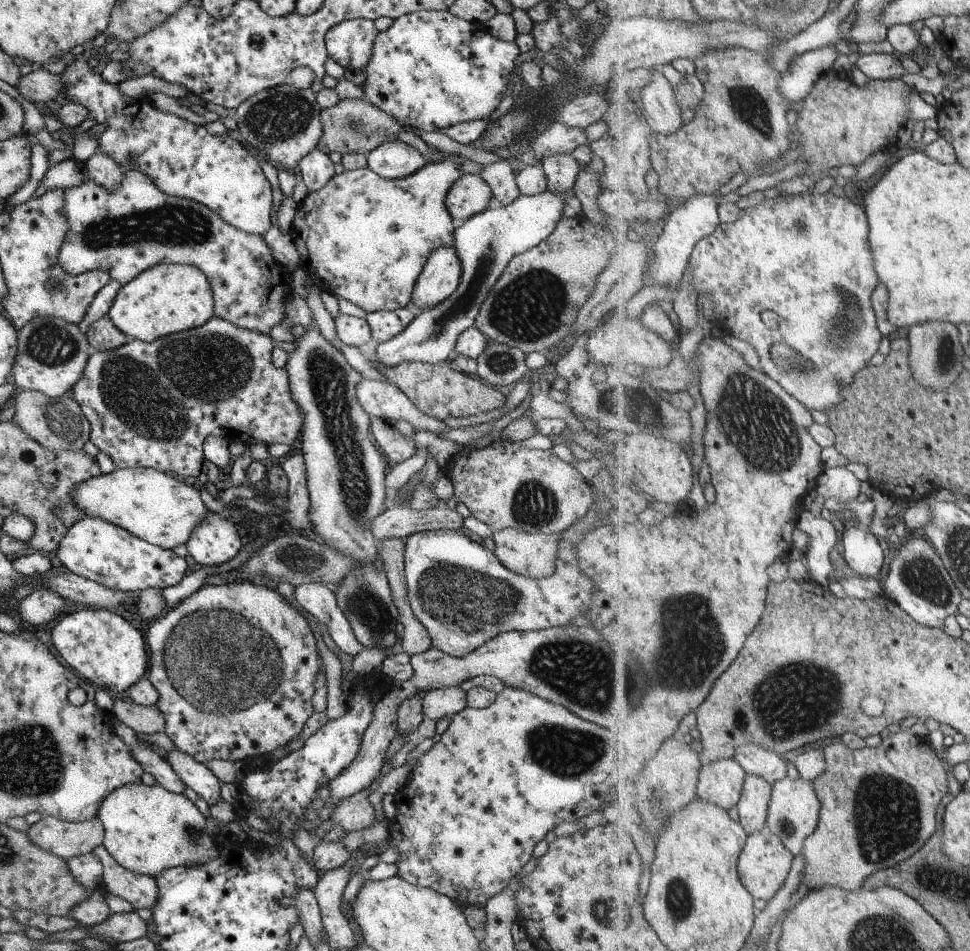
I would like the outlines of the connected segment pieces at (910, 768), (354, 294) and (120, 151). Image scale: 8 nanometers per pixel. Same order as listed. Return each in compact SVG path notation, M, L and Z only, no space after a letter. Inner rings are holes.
M901 730L899 733L890 734L882 739L881 743L874 748L865 747L864 749L855 750L837 739L825 748L824 754L826 756L827 770L814 780L815 792L823 804L817 828L809 838L806 838L802 850L803 856L806 858L806 878L804 880L809 884L809 889L822 887L823 885L835 885L848 891L859 891L863 888L864 882L872 874L884 871L889 867L897 866L900 862L918 853L930 841L935 828L937 828L937 820L935 820L937 808L939 808L939 804L942 804L943 799L949 794L949 774L947 774L941 758L935 754L935 750L931 747L928 740L912 735L908 730Z
M451 153L438 161L427 161L421 165L413 174L407 175L400 179L386 179L379 177L369 167L357 170L344 170L339 174L333 173L328 181L313 192L307 192L305 197L296 203L294 217L291 220L289 234L294 244L295 250L299 255L298 266L305 272L308 282L317 286L320 291L334 294L336 297L348 300L351 304L359 306L366 313L373 311L392 311L409 305L412 286L415 284L416 278L419 276L427 257L432 250L445 245L451 246L454 237L454 228L452 225L451 215L445 208L444 200L449 187L462 174L459 166L465 159L460 155Z
M85 49L82 54L75 55L71 63L59 74L59 80L64 87L61 101L80 104L86 109L87 118L92 118L94 124L105 124L103 131L96 140L95 153L106 154L120 166L123 172L139 171L151 179L155 188L172 197L189 199L212 210L223 222L237 230L262 236L271 226L271 189L262 168L256 158L249 154L237 141L228 135L211 135L203 125L193 123L154 107L148 96L131 98L121 94L117 84L103 80L100 74L95 74L89 67L89 58L93 50Z

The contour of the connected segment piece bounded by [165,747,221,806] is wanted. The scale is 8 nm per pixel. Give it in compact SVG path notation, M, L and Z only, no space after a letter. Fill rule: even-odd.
M173 747L165 759L176 777L185 787L191 788L207 806L221 800L219 781L211 774L204 763L197 762L192 756Z

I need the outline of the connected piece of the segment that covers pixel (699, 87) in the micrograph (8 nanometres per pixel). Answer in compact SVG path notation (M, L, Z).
M672 64L662 67L663 74L674 86L679 106L682 110L696 110L704 103L705 87L697 74L686 75L679 72Z

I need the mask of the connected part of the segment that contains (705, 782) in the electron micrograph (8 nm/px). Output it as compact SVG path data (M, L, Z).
M734 756L702 765L698 796L735 813L747 775Z

